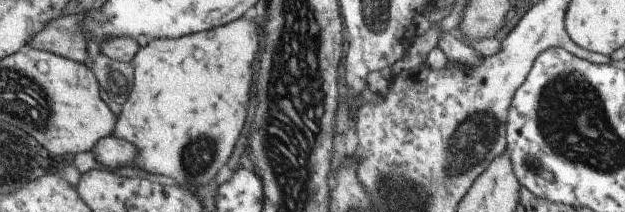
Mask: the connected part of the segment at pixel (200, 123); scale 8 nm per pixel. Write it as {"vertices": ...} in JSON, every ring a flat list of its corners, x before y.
{"vertices":[[236,19,224,27,216,27,210,31,202,31,202,33,194,33,194,35,186,35,180,39,156,39,156,41,148,40,145,46,139,47,130,62,133,67,132,89,128,94,128,99,121,103,120,113,116,116,116,123,112,129,112,136,122,141,128,141,136,147,136,159,132,161,134,166,146,171,146,173,154,173,154,175,162,175,168,177,178,185,190,188,192,191,198,185,204,185,214,178,218,169,226,163,238,135,240,129,244,125,244,103,248,99,248,87,250,87,250,63,254,59,254,53,258,49,258,35,256,35,256,27,252,21,246,19]]}

